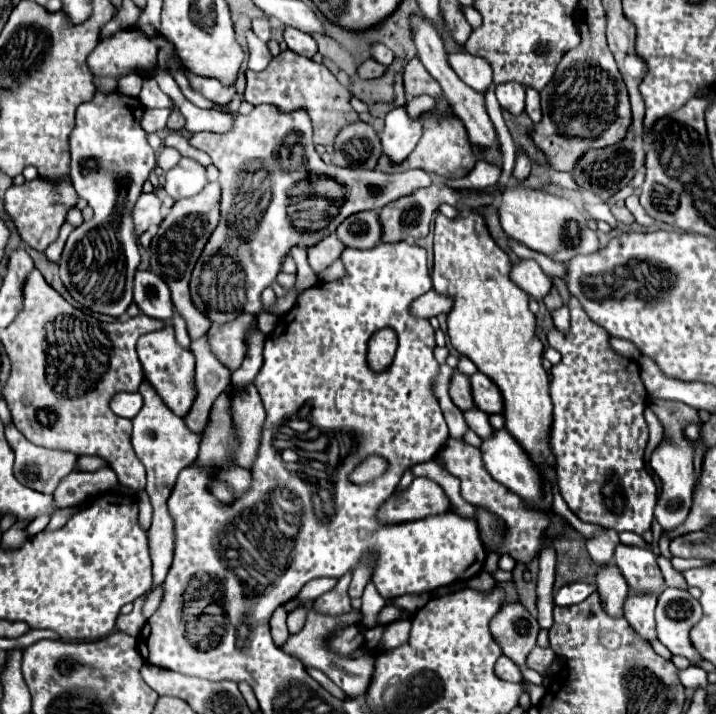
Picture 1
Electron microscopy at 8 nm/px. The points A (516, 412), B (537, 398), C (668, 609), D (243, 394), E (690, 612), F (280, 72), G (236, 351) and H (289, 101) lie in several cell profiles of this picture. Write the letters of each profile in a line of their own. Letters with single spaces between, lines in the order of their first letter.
A B
C E
D
F H
G

